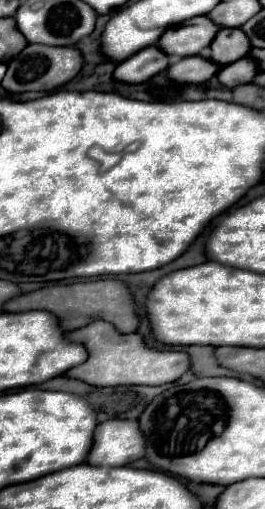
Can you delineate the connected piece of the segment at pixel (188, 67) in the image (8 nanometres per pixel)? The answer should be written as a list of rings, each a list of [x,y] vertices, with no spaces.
[[[202,55],[184,57],[166,69],[168,79],[172,79],[176,83],[188,83],[188,85],[204,83],[216,73],[218,73],[218,65],[210,63],[210,59],[206,59]]]

